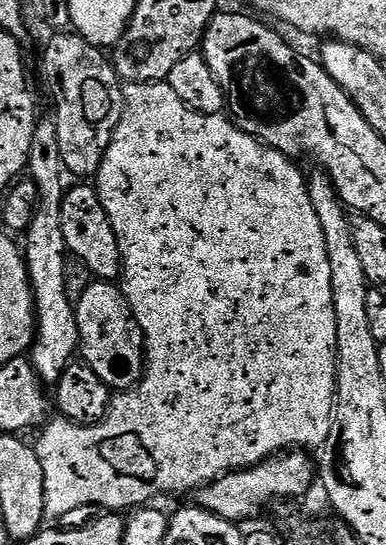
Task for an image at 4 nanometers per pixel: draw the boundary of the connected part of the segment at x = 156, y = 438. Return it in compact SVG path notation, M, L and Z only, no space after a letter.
M162 81L162 82L159 82L159 83L125 83L125 84L124 84L124 87L123 87L123 90L124 90L124 92L125 92L125 107L124 107L124 108L123 108L123 110L122 110L122 111L121 111L121 120L120 120L120 121L119 121L119 125L118 125L118 126L117 126L117 128L116 128L116 129L115 129L115 133L114 133L114 134L113 134L113 136L112 136L112 137L111 137L111 145L107 145L107 153L106 153L106 154L105 154L105 156L104 156L104 157L103 157L103 161L102 161L102 162L101 162L101 168L100 168L100 169L98 169L98 171L97 171L97 173L96 173L96 176L95 176L95 186L96 186L96 189L97 189L97 196L98 196L98 197L99 197L99 201L100 201L100 202L101 202L101 204L102 204L102 205L103 205L103 209L104 209L104 210L105 210L105 212L106 212L106 213L107 213L107 217L108 217L108 218L109 218L109 220L110 220L110 221L111 221L111 225L112 225L112 226L113 226L113 228L114 228L114 229L115 229L115 237L116 237L116 238L117 238L117 240L118 240L118 241L119 241L119 249L120 249L120 250L121 250L121 273L120 273L120 276L119 276L119 286L120 286L120 289L121 289L121 292L123 292L123 293L124 293L124 294L125 294L125 296L126 296L126 297L127 297L127 301L128 301L128 302L129 302L129 304L130 304L130 305L131 305L131 309L132 309L132 310L133 310L133 316L134 316L134 317L135 317L135 318L136 318L136 319L137 319L137 320L138 320L138 321L139 321L139 325L140 325L140 326L141 326L141 332L143 332L143 334L144 334L144 335L145 335L145 371L144 371L144 373L142 373L142 375L141 375L141 379L140 379L140 381L138 381L138 382L137 382L137 384L136 384L136 385L134 385L134 387L131 387L131 388L129 388L129 390L127 390L127 391L123 391L123 392L120 392L120 393L117 393L117 394L114 394L114 395L113 395L113 396L112 396L112 399L111 399L111 402L110 402L110 404L109 404L109 411L108 411L108 413L107 413L107 414L106 414L106 415L105 415L105 418L104 418L104 419L102 419L102 420L101 420L101 422L100 422L100 423L90 423L90 424L88 424L88 425L82 425L82 424L80 424L80 423L71 423L71 422L68 422L68 421L66 421L66 420L64 420L64 419L62 419L62 418L60 418L60 417L57 417L57 418L54 418L54 419L55 419L55 421L54 421L54 423L52 423L52 421L49 421L49 422L46 422L46 423L45 423L45 424L44 424L44 427L43 427L43 430L45 430L45 432L43 432L43 433L42 433L42 435L41 435L41 440L39 440L39 441L38 441L38 440L36 440L36 443L35 443L35 446L36 446L36 449L37 449L37 456L38 456L38 457L39 457L39 461L43 461L43 485L44 485L44 486L45 486L45 514L46 514L46 516L49 516L49 517L53 517L53 515L65 515L65 514L67 514L67 513L68 513L68 511L77 511L77 510L79 510L79 509L80 509L80 507L101 507L101 508L97 508L97 509L104 509L104 510L105 510L105 511L106 511L106 512L109 512L109 513L121 513L121 512L124 512L124 510L123 510L123 509L124 509L124 507L129 507L129 508L128 508L128 509L133 509L133 508L136 508L136 507L137 507L137 506L138 506L138 505L145 505L145 504L148 504L148 503L149 503L149 502L150 502L150 501L153 501L153 498L155 498L155 497L156 497L156 495L157 495L157 494L159 494L159 493L160 493L160 491L162 491L162 493L163 493L163 494L165 494L165 495L173 495L173 494L175 494L175 493L176 493L176 491L190 491L190 493L191 493L191 492L194 492L194 491L195 491L195 490L196 490L196 489L200 489L200 488L202 488L202 487L204 487L204 486L205 486L205 484L206 484L206 483L211 483L211 482L213 482L213 480L215 480L215 479L217 479L217 478L219 478L219 476L220 476L220 475L224 475L224 474L226 474L226 473L228 473L228 472L230 472L230 471L232 471L232 470L234 470L234 469L244 469L244 468L247 468L247 467L254 467L254 465L255 465L255 464L257 464L257 463L261 463L261 462L262 462L262 461L263 461L263 460L265 460L265 459L268 459L268 458L269 458L269 456L270 456L270 455L275 455L275 454L278 454L278 453L280 453L280 452L282 452L282 451L284 451L284 450L286 450L286 449L293 449L293 448L297 448L297 449L317 449L317 448L320 448L320 447L321 447L321 446L322 446L322 444L324 444L324 441L325 441L325 439L326 439L326 438L327 438L327 437L328 437L328 435L329 435L329 434L330 434L330 433L331 433L331 421L332 421L332 420L333 420L333 400L334 400L334 398L335 398L335 396L336 396L336 394L337 394L337 338L336 338L336 337L335 337L335 309L334 309L334 308L333 308L333 294L332 294L332 293L331 293L331 285L330 285L330 284L329 284L329 266L328 266L328 265L327 265L327 241L323 241L323 228L322 228L322 227L321 227L321 226L320 226L320 225L319 225L319 217L315 217L315 209L311 209L311 205L310 205L310 204L309 204L309 185L308 185L308 182L307 182L307 179L306 179L306 176L305 176L305 175L304 175L304 174L303 174L303 175L302 175L302 176L301 176L301 171L300 171L300 169L299 169L299 168L297 168L297 167L296 167L296 165L295 165L295 164L293 164L293 163L296 163L296 162L294 162L294 160L293 160L293 159L292 159L292 158L289 158L289 157L283 157L283 156L282 156L282 154L281 154L281 152L280 152L280 151L277 151L277 150L275 150L275 148L271 148L271 147L269 147L269 146L268 146L268 144L266 144L266 143L262 143L262 142L261 142L261 141L260 141L260 140L259 140L259 139L257 139L257 138L256 138L256 137L255 137L255 136L253 136L253 135L248 135L248 134L247 134L247 133L246 133L246 132L245 132L245 131L241 131L241 130L240 130L240 128L238 128L238 127L237 127L237 124L236 124L236 123L234 123L234 122L233 122L233 120L232 120L232 119L231 119L231 118L229 118L229 117L226 117L226 116L225 116L225 115L224 115L224 114L220 114L220 115L204 115L204 114L203 114L203 113L199 113L199 112L198 112L198 111L192 111L192 110L191 110L191 108L189 108L189 106L187 106L187 105L186 105L186 104L185 104L185 102L184 102L184 101L182 101L182 100L181 100L181 98L180 98L180 97L179 97L179 96L178 96L178 95L177 95L177 94L176 94L176 93L175 93L175 89L171 89L171 85L170 85L170 84L169 84L169 82L168 82L168 81Z

